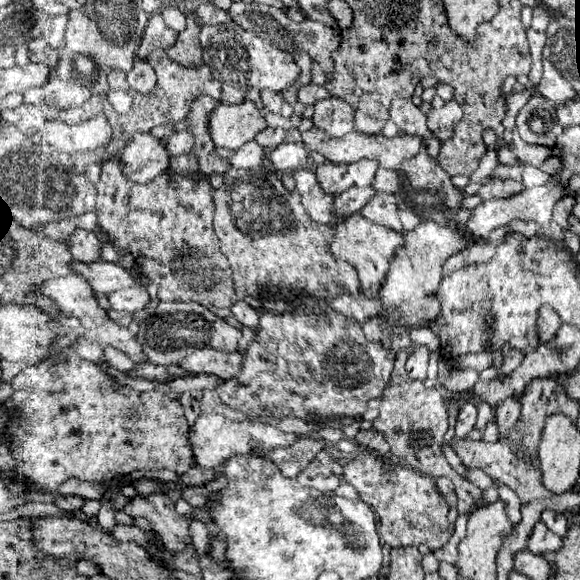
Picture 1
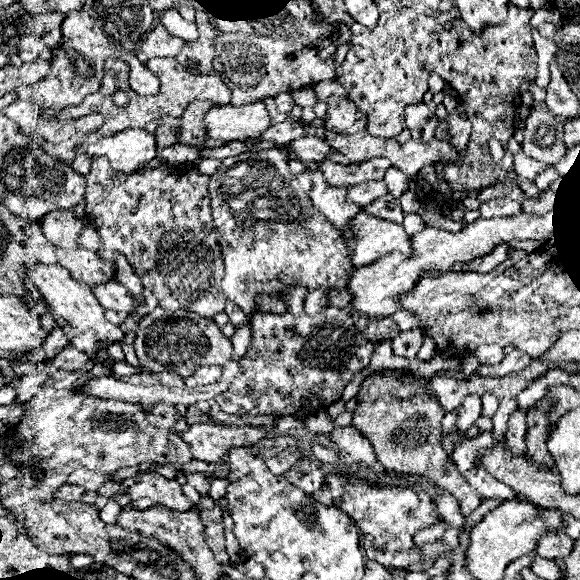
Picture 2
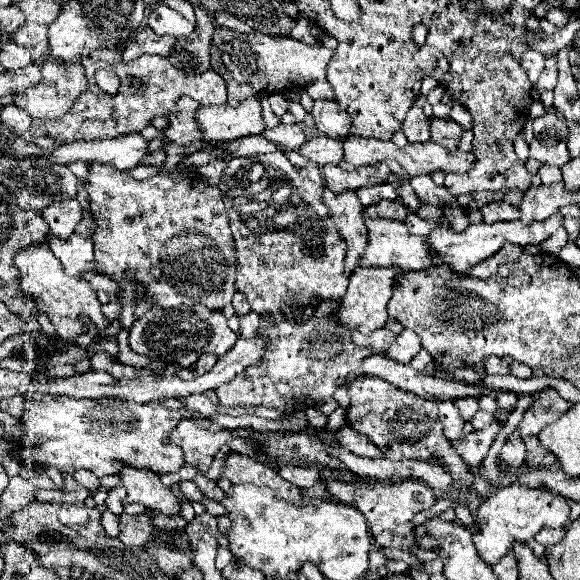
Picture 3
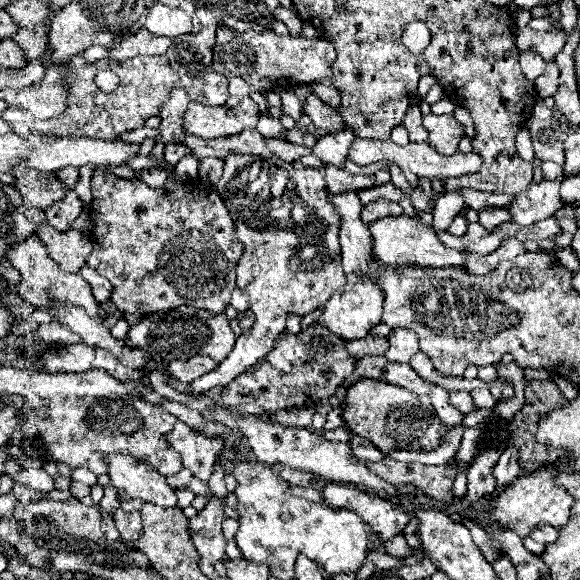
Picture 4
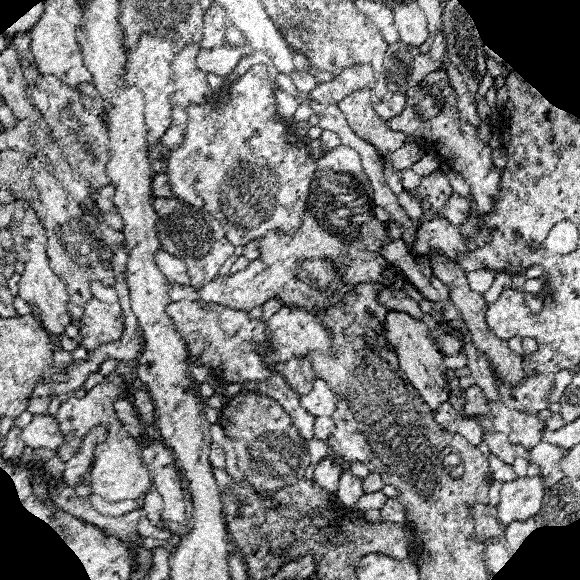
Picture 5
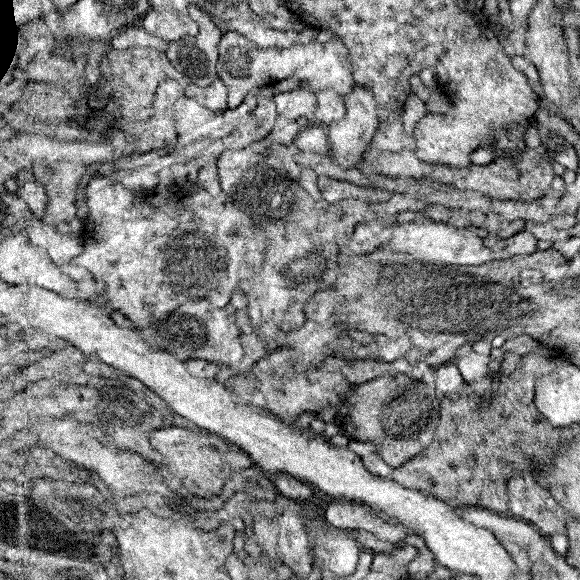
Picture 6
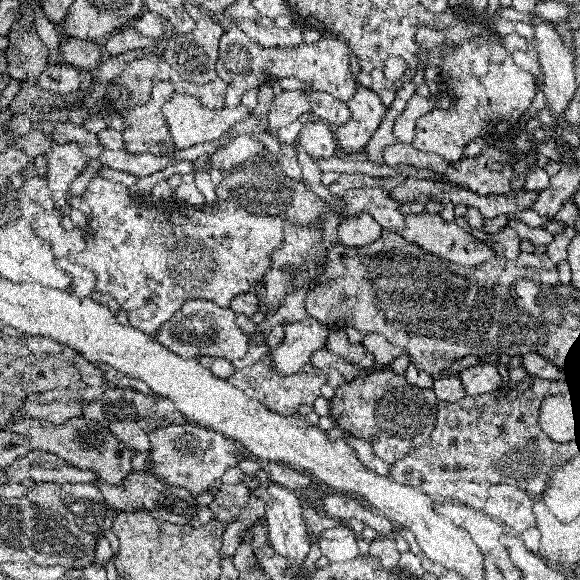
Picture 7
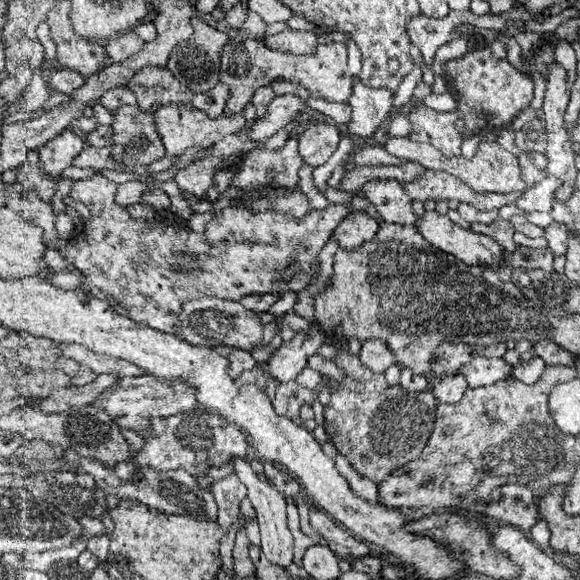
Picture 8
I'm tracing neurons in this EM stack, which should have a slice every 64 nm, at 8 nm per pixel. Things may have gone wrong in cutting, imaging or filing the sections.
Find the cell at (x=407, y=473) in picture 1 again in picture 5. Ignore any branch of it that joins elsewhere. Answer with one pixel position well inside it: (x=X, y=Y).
(x=156, y=458)

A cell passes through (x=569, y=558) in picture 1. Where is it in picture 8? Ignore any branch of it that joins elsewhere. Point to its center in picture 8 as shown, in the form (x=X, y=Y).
(x=572, y=535)

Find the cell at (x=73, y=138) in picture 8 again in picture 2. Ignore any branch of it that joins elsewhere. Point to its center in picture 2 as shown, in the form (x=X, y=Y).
(x=62, y=228)

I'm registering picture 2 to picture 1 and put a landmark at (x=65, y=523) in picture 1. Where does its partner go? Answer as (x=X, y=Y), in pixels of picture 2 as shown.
(x=70, y=516)

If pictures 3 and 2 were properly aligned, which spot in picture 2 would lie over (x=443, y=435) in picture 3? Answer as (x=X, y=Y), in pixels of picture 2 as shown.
(x=442, y=439)

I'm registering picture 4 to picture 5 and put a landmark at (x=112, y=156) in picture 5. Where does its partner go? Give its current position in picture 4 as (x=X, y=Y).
(x=73, y=340)

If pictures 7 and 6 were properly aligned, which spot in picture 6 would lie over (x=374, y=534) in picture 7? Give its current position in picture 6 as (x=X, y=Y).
(x=378, y=544)

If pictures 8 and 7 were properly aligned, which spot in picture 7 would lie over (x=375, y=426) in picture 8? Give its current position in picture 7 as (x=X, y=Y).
(x=382, y=409)

